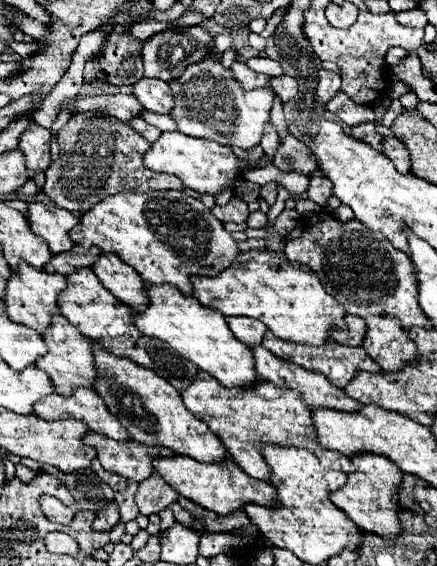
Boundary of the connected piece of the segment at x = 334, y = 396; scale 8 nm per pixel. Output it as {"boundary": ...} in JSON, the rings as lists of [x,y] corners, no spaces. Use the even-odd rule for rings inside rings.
{"boundary":[[[263,345],[251,347],[253,351],[253,359],[255,359],[255,371],[263,381],[269,381],[277,387],[287,387],[287,389],[295,389],[301,393],[301,399],[309,405],[309,407],[329,407],[329,409],[337,409],[337,411],[357,411],[361,405],[357,401],[353,401],[343,389],[331,385],[327,381],[327,377],[321,377],[319,373],[309,373],[307,369],[301,369],[299,365],[293,365],[291,361],[279,359],[273,353],[269,353]]]}

